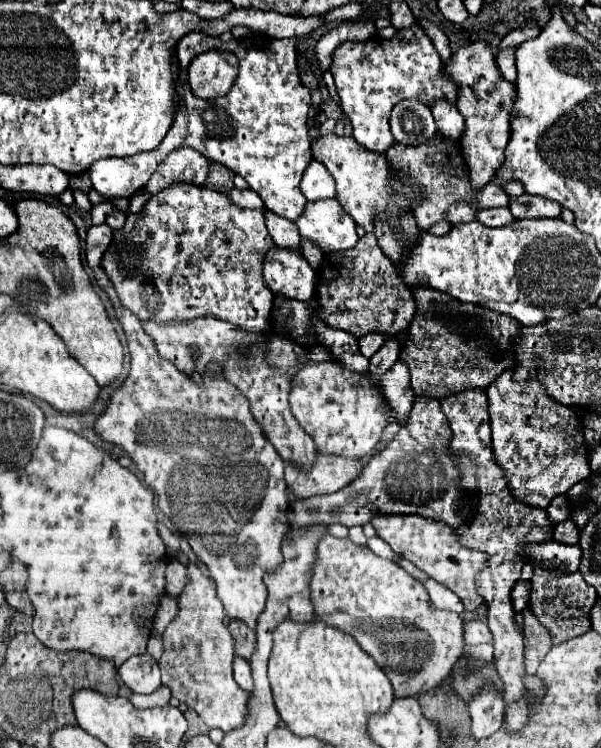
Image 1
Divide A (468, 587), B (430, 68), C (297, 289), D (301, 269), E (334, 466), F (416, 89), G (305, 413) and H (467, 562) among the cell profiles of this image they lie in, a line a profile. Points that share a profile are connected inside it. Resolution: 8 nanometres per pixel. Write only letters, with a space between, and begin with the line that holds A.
A H
B F
C D
E
G

